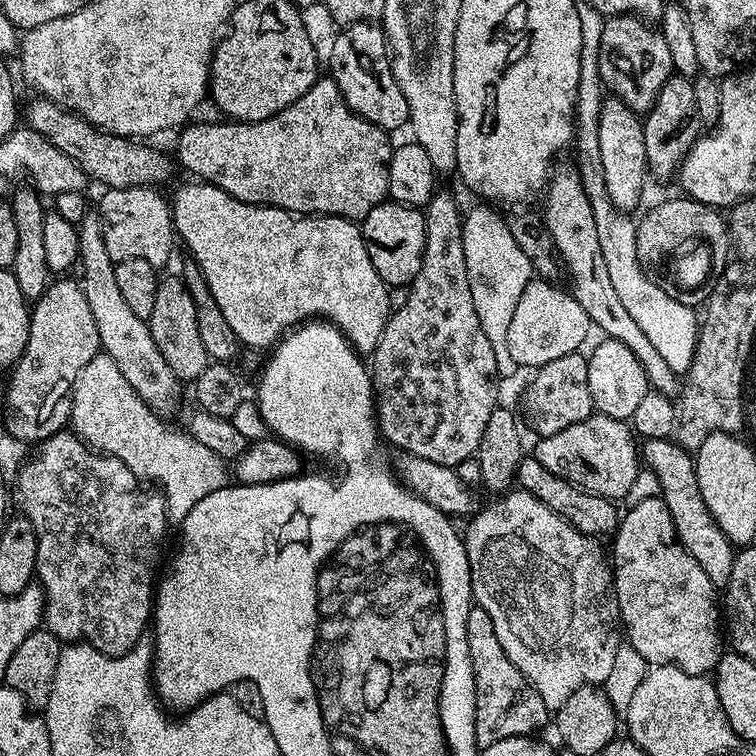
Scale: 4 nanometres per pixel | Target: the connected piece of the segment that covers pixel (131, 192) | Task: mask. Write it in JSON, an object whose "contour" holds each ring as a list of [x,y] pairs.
{"contour":[[[155,187],[109,188],[103,194],[98,215],[104,227],[106,250],[113,262],[127,262],[130,258],[146,258],[150,266],[164,270],[172,256],[172,209],[169,201],[159,196]]]}

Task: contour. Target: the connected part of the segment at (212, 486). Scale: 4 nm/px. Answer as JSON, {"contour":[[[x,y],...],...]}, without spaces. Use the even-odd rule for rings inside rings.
{"contour":[[[101,354],[90,358],[90,362],[82,366],[72,387],[70,424],[76,435],[89,448],[121,460],[137,480],[161,484],[156,486],[163,489],[169,521],[183,522],[186,514],[190,514],[190,510],[194,510],[194,506],[198,506],[206,494],[229,487],[230,468],[224,457],[216,456],[210,446],[202,446],[202,442],[198,442],[187,431],[179,432],[164,420],[167,419],[155,412],[136,393],[134,386],[126,382],[114,358]]]}

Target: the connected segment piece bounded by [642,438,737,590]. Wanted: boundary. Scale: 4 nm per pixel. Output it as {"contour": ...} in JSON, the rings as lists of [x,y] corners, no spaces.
{"contour":[[[675,439],[667,440],[644,440],[642,444],[642,460],[650,471],[656,475],[660,483],[658,489],[665,506],[670,509],[670,516],[676,527],[676,535],[680,538],[680,544],[687,549],[688,553],[698,568],[706,573],[706,578],[718,590],[728,587],[730,574],[734,571],[734,558],[737,549],[722,534],[718,522],[706,510],[706,502],[702,502],[702,490],[698,490],[698,474],[693,453],[677,444]]]}

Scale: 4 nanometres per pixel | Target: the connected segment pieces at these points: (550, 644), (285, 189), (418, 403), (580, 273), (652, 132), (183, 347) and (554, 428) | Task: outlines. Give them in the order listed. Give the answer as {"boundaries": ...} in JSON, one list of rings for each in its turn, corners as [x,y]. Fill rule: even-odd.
{"boundaries":[[[[512,490],[493,500],[496,501],[485,508],[483,505],[467,521],[468,533],[465,531],[462,536],[472,571],[472,599],[479,608],[486,610],[486,614],[490,614],[490,618],[494,618],[498,642],[502,642],[502,650],[506,650],[510,662],[534,686],[549,711],[555,712],[574,690],[588,684],[603,685],[611,673],[618,646],[622,643],[614,572],[605,549],[603,552],[593,537],[582,534],[569,520],[550,510],[546,502],[538,502],[534,494]],[[558,588],[566,592],[566,596],[560,596],[560,610],[554,612],[554,618],[548,618],[548,592]]],[[[320,78],[314,86],[310,86],[310,90],[306,90],[306,94],[302,94],[302,98],[298,98],[298,102],[294,102],[290,106],[286,106],[286,110],[282,110],[278,114],[274,114],[265,120],[254,120],[251,122],[223,122],[224,124],[195,124],[189,123],[187,127],[179,133],[180,137],[176,140],[175,159],[188,172],[193,172],[193,177],[199,178],[201,181],[218,186],[224,192],[229,192],[234,198],[238,198],[247,204],[263,204],[273,208],[285,208],[288,212],[297,214],[319,214],[321,216],[341,216],[343,220],[353,222],[363,222],[366,214],[370,214],[370,210],[374,210],[374,206],[385,203],[388,196],[388,175],[390,174],[390,158],[394,147],[393,141],[388,141],[389,133],[372,124],[368,120],[362,119],[356,115],[354,110],[350,110],[350,106],[346,106],[346,102],[342,98],[342,90],[338,90],[338,86],[330,78]]],[[[437,190],[423,205],[422,211],[426,226],[422,270],[418,270],[411,284],[407,285],[408,297],[389,315],[382,338],[378,338],[378,346],[370,353],[372,391],[379,435],[383,439],[385,436],[393,444],[393,449],[455,468],[462,461],[473,459],[476,447],[482,442],[482,430],[486,430],[486,421],[498,406],[498,373],[494,346],[490,346],[490,338],[486,338],[486,330],[482,330],[482,322],[478,322],[474,294],[470,294],[462,208],[460,212],[450,193]]],[[[575,167],[559,168],[551,173],[543,193],[542,217],[556,248],[559,263],[572,279],[571,295],[589,316],[592,326],[597,329],[600,327],[607,339],[622,342],[622,346],[630,346],[630,350],[634,350],[634,358],[642,362],[642,370],[646,370],[648,383],[655,391],[669,398],[675,397],[678,392],[678,374],[670,370],[670,365],[664,361],[662,354],[654,350],[650,338],[642,334],[638,322],[634,322],[626,306],[622,306],[622,298],[618,298],[614,272],[606,258],[602,258],[600,228],[594,226],[594,210],[590,206],[590,198],[586,198],[584,193],[579,171]]],[[[674,74],[664,83],[654,106],[643,117],[646,138],[646,162],[648,171],[660,180],[673,179],[681,160],[696,145],[702,135],[702,123],[694,98],[693,81],[687,76]]],[[[164,276],[158,286],[158,295],[154,301],[154,314],[150,314],[148,329],[162,350],[162,358],[166,358],[166,366],[174,370],[176,379],[181,382],[195,382],[198,374],[206,370],[210,357],[206,346],[202,346],[202,334],[199,333],[198,314],[194,306],[194,298],[188,293],[183,279],[177,276]]],[[[583,351],[568,353],[565,357],[546,362],[537,367],[534,374],[536,377],[529,382],[524,392],[524,408],[528,411],[528,420],[537,437],[558,434],[558,430],[566,430],[566,426],[574,426],[593,415],[588,356]]]]}

